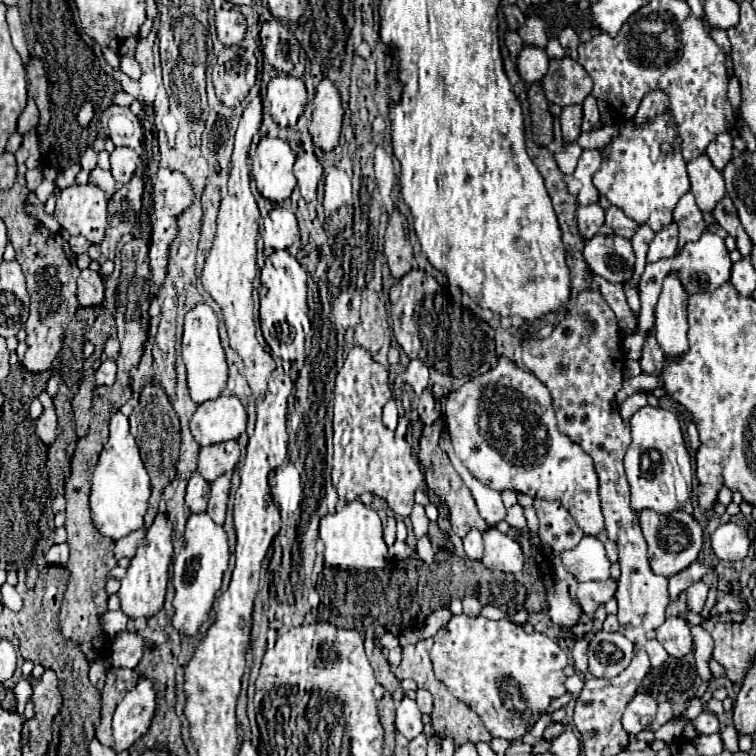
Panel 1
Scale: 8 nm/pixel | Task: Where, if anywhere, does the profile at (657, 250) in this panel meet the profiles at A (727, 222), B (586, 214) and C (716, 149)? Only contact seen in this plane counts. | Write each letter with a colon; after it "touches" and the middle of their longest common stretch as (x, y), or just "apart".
A: apart
B: apart
C: apart

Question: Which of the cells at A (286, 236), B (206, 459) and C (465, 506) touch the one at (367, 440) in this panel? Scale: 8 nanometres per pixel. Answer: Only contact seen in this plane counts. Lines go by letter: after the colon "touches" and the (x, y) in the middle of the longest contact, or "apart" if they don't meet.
A: apart
B: apart
C: touches (424, 476)

